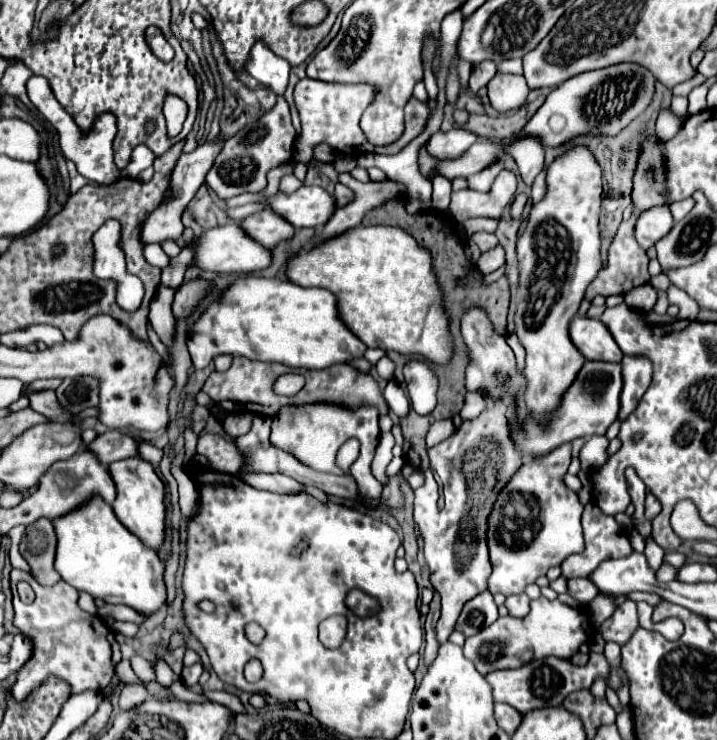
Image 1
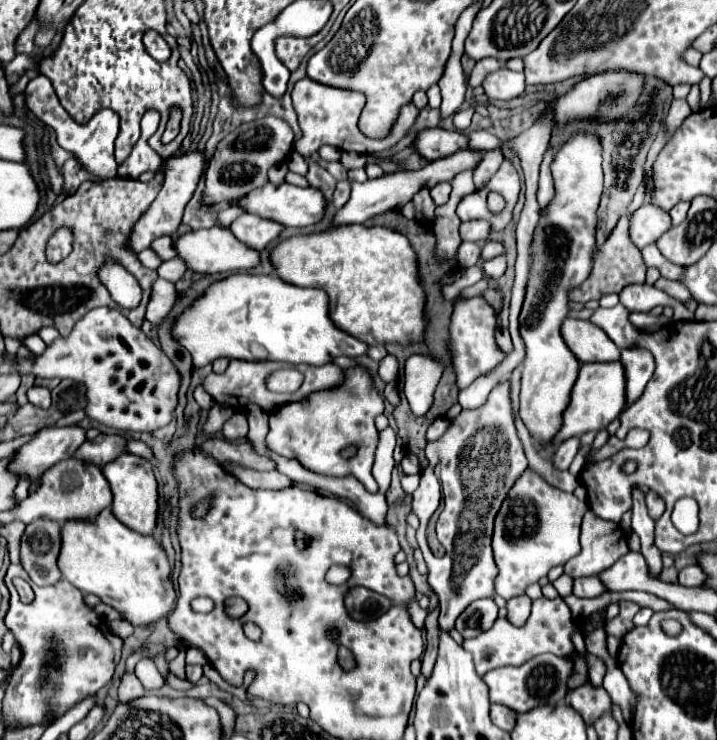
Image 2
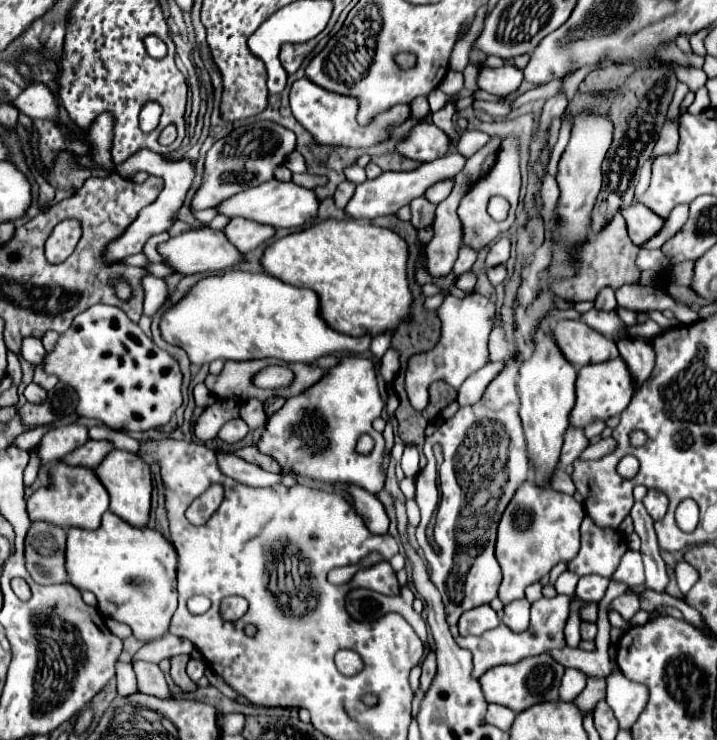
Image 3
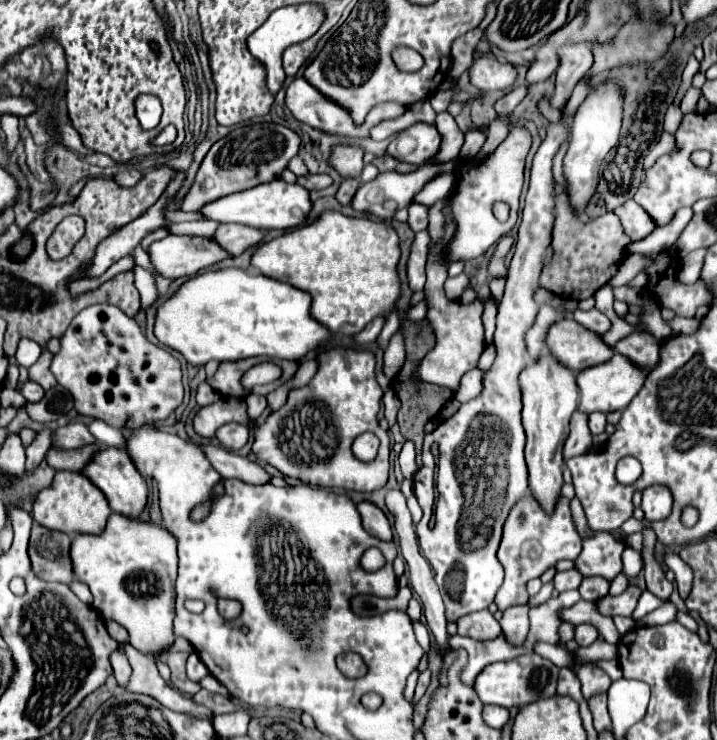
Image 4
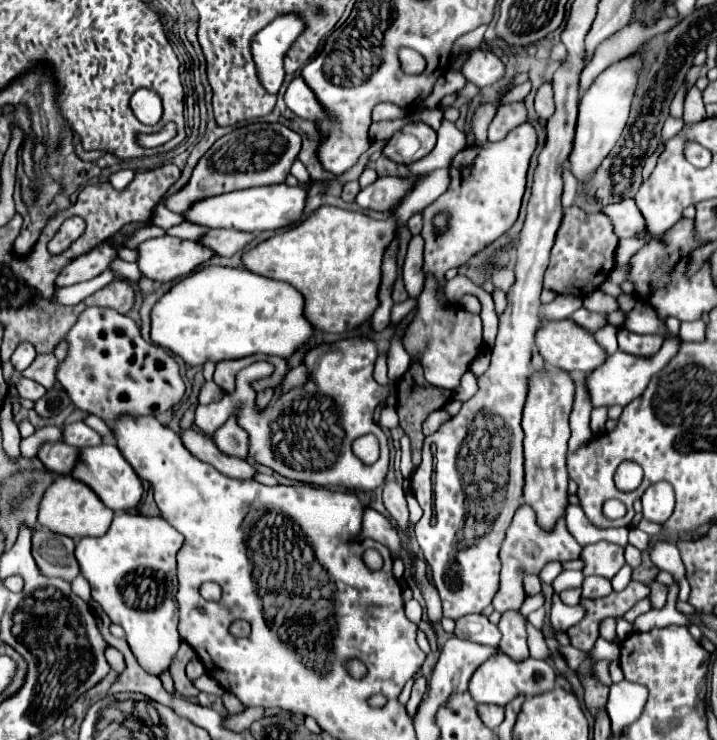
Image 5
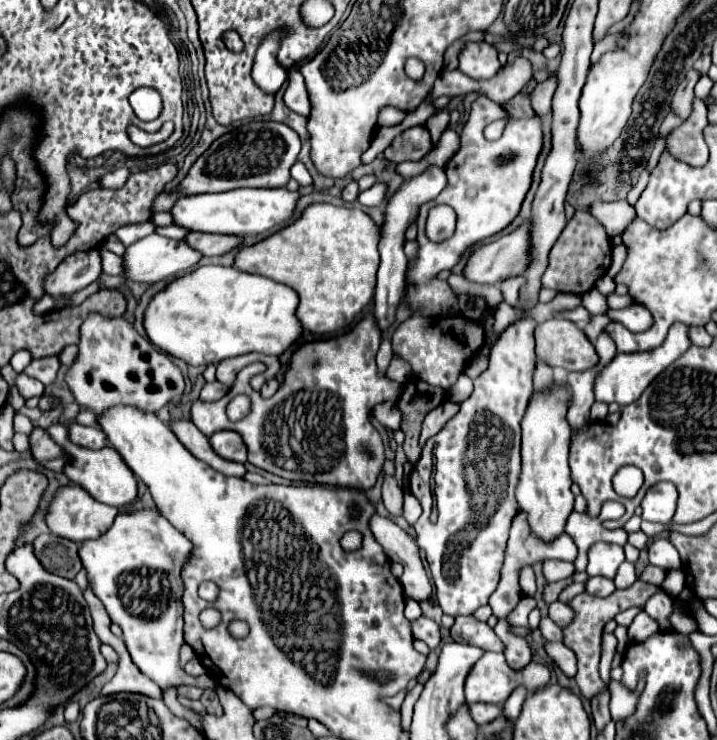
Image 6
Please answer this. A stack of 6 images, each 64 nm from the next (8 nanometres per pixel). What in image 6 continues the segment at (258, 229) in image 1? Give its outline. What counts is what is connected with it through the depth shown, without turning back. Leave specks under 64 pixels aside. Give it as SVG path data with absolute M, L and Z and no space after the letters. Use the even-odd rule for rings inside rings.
M192 232L186 242L200 250L204 256L222 256L232 252L234 248L242 246L242 236L228 236L228 234L208 234L208 232Z

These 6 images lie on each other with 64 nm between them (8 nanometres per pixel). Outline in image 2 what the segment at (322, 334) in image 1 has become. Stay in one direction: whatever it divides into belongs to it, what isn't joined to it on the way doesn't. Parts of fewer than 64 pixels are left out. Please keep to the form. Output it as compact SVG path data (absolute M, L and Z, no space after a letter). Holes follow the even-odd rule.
M232 274L210 286L174 324L174 336L192 354L194 368L216 358L278 360L286 364L322 366L338 356L358 358L368 346L340 330L328 316L328 294L316 288L300 288L278 276Z

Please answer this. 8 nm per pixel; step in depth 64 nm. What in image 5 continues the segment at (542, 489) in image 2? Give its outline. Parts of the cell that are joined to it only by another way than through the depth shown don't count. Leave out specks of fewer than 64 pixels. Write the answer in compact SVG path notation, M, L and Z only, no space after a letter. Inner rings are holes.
M522 504L514 518L512 524L508 526L506 538L502 542L500 548L500 560L502 560L502 572L500 572L500 590L494 596L494 610L498 610L500 614L504 614L506 610L518 610L524 600L526 600L526 592L524 592L524 576L528 574L540 574L540 570L548 564L548 562L564 562L564 560L574 560L580 556L582 546L576 542L576 538L568 532L566 528L566 518L560 518L554 528L544 530L540 528L540 524L536 524L536 512L532 512L532 508L528 508L528 504Z

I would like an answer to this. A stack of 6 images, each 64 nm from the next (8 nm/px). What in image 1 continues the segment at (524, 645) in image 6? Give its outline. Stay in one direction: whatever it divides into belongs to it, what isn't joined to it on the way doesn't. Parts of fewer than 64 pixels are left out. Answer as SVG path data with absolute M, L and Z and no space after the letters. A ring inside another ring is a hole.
M526 594L510 596L510 598L506 598L506 602L504 602L504 606L506 606L508 612L510 612L510 616L516 616L516 618L522 618L522 616L528 614L528 610L530 610L528 604L530 604L530 598L528 598Z

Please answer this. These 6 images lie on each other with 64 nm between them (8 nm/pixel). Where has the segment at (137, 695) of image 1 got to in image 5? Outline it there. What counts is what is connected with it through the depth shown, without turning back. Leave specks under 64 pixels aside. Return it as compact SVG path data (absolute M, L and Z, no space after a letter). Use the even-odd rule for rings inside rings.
M108 648L106 650L106 660L108 660L108 664L110 664L112 670L116 670L118 674L124 672L124 656L116 648Z

